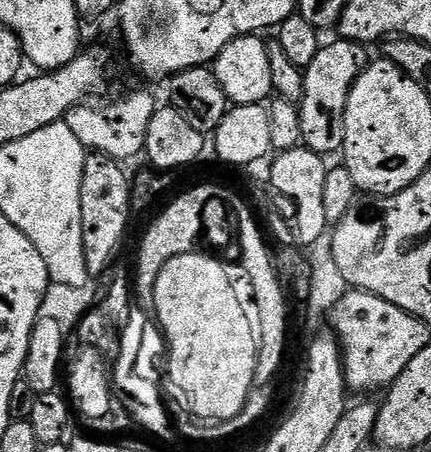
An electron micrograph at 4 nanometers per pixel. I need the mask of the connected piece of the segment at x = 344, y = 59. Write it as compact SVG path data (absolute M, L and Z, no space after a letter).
M334 40L320 45L313 64L303 70L305 88L303 99L297 103L301 116L302 145L315 154L338 155L345 144L345 108L349 108L349 92L361 76L363 69L369 65L368 47L358 42Z

